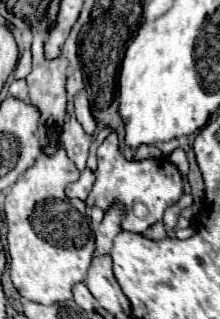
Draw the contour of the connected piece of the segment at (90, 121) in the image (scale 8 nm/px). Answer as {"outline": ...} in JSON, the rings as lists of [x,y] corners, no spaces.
{"outline":[[[80,91],[76,97],[74,97],[74,109],[76,109],[76,119],[80,121],[80,125],[84,127],[86,133],[94,135],[96,131],[96,121],[90,113],[90,103],[88,103],[88,97],[84,91]]]}

